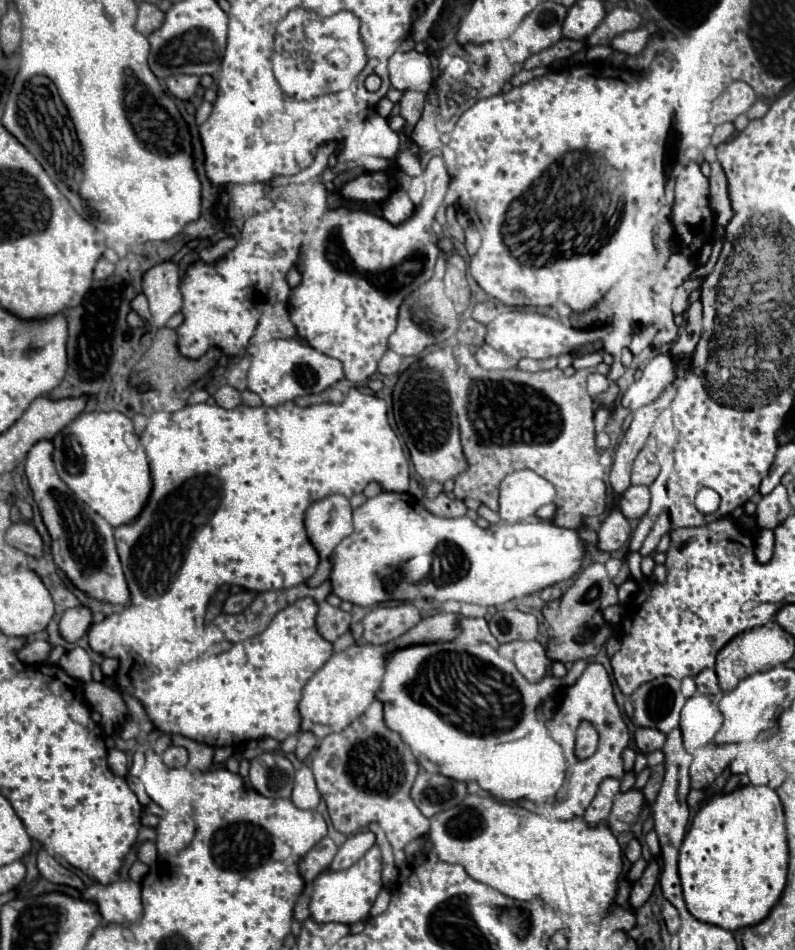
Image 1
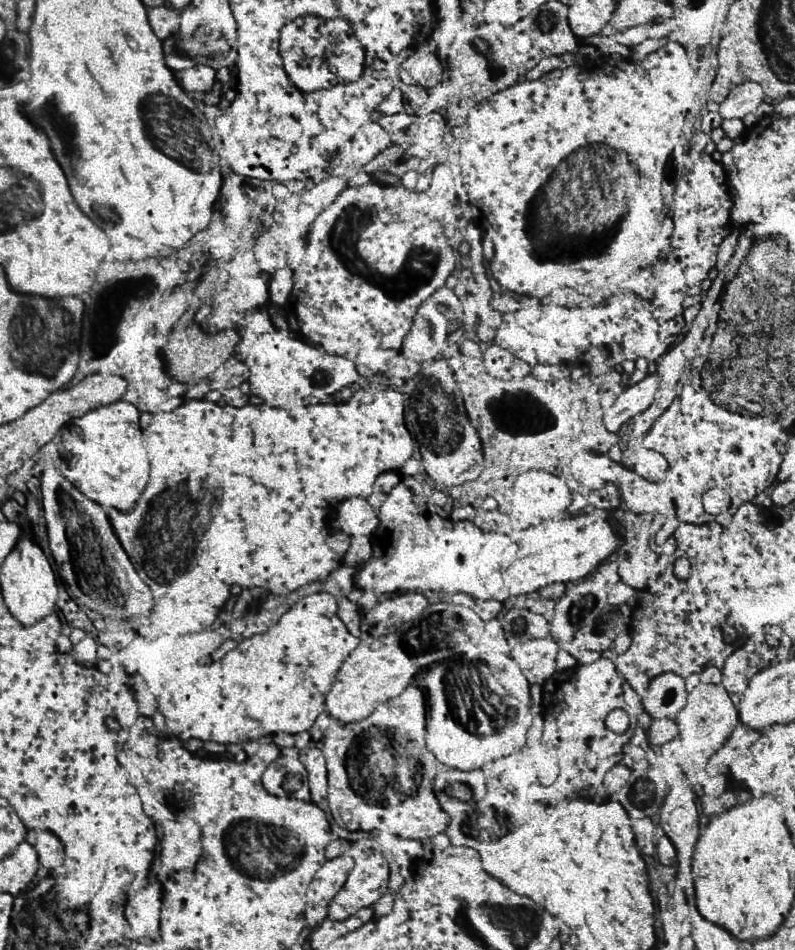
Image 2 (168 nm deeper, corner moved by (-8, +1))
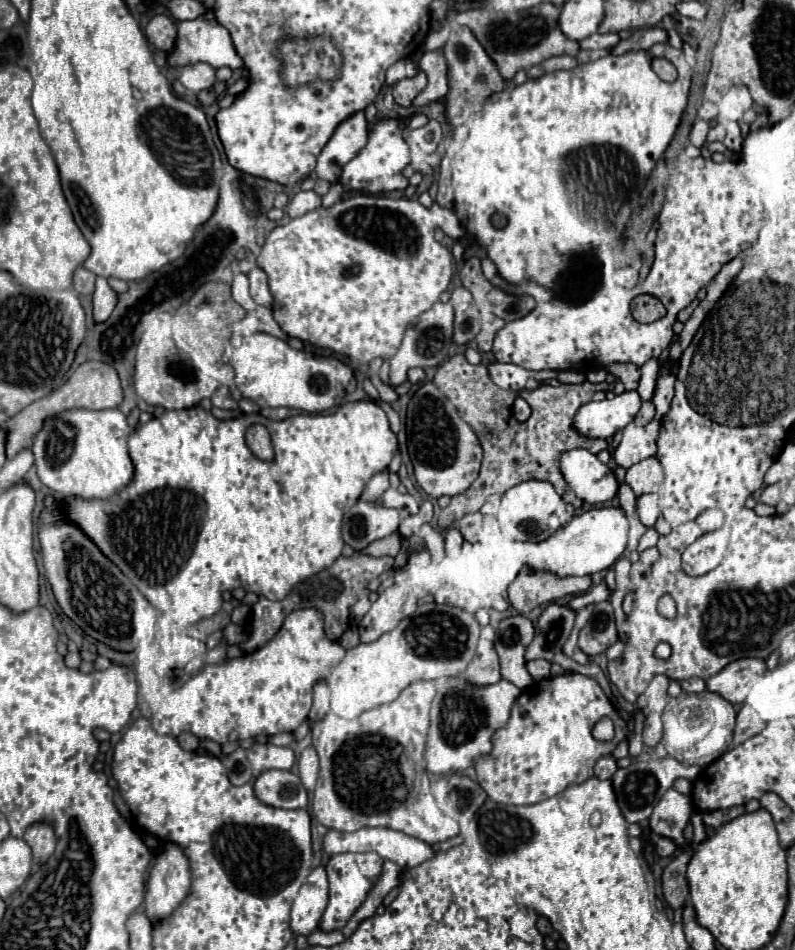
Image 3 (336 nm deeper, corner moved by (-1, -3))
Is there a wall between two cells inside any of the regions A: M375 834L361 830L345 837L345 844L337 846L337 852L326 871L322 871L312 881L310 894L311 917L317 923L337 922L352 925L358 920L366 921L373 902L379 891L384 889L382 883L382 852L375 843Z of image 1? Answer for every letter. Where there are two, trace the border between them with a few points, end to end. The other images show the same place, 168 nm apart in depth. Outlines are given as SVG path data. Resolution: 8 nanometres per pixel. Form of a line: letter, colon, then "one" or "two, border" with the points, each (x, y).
A: two, border (375, 845), (347, 868), (327, 870)

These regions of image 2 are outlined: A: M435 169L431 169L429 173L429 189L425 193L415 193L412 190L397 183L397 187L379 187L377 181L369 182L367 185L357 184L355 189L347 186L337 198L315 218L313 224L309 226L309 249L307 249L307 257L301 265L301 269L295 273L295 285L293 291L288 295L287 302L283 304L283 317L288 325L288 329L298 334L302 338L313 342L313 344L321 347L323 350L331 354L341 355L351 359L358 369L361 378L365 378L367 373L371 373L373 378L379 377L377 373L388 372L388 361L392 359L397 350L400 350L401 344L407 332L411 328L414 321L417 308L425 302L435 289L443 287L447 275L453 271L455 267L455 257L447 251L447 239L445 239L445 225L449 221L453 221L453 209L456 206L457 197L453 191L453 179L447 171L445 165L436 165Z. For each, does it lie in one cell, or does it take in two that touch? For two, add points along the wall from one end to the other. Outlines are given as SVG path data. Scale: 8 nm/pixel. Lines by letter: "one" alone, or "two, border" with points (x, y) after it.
A: one

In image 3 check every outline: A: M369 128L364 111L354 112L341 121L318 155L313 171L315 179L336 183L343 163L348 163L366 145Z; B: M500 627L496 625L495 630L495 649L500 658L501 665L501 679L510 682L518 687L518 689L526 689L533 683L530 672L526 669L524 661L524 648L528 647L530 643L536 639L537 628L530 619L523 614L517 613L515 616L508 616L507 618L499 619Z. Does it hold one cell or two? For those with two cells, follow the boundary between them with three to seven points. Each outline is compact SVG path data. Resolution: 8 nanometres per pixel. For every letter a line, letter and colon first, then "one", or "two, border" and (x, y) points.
A: one
B: one

